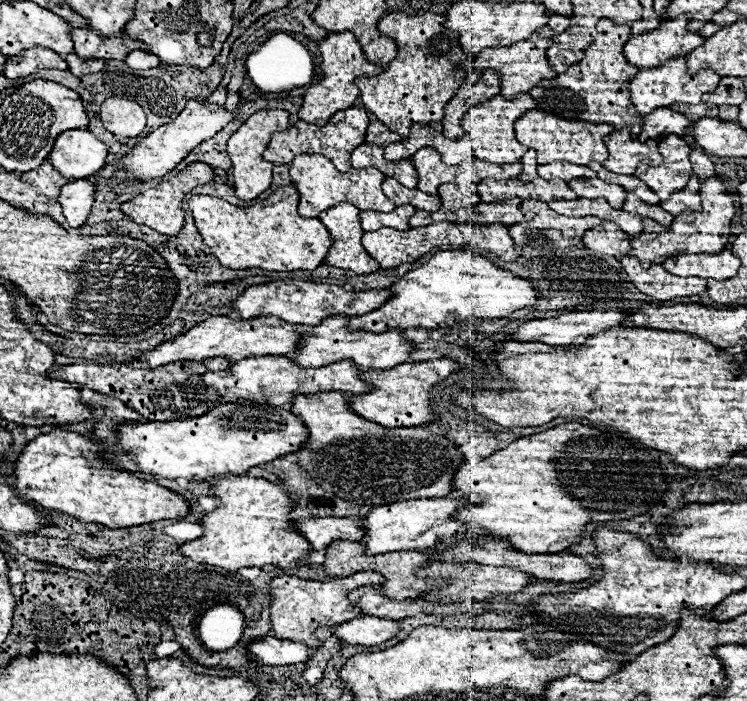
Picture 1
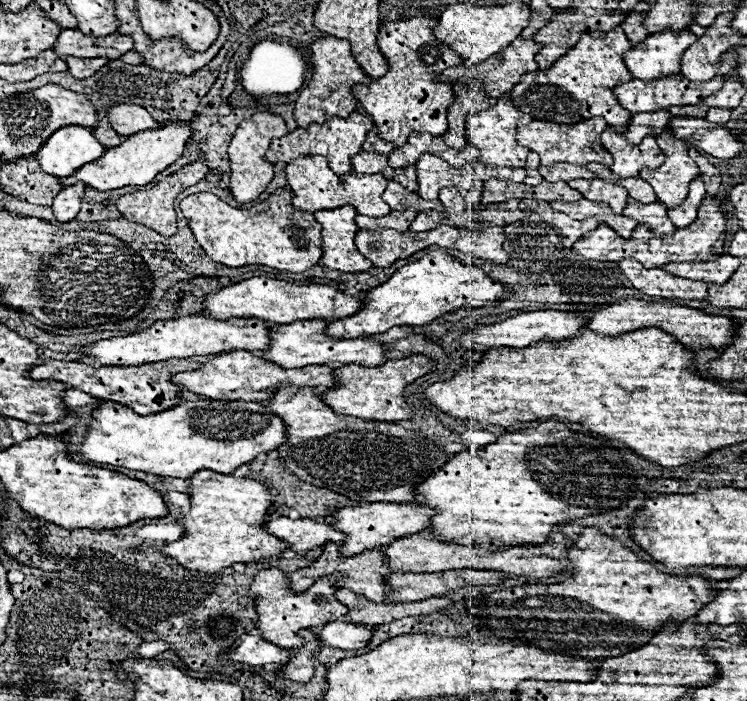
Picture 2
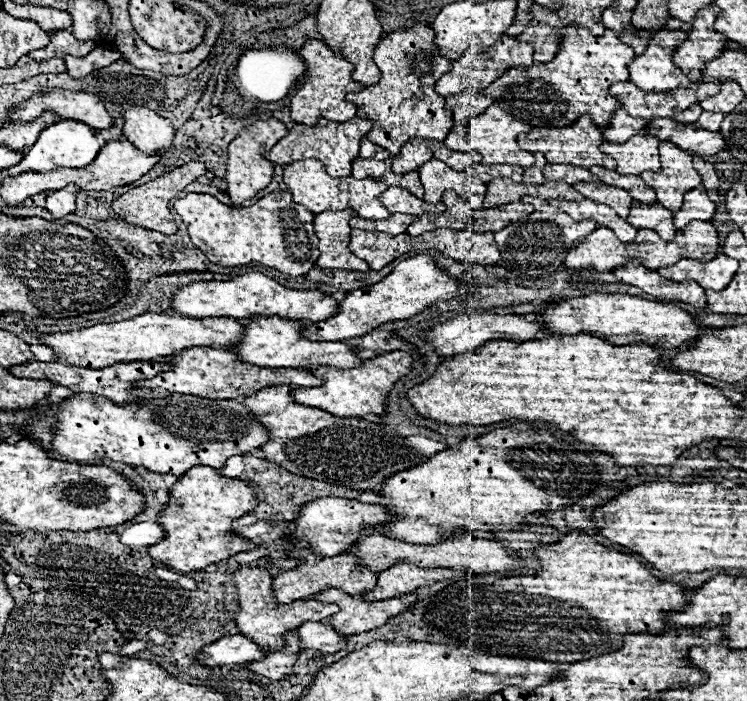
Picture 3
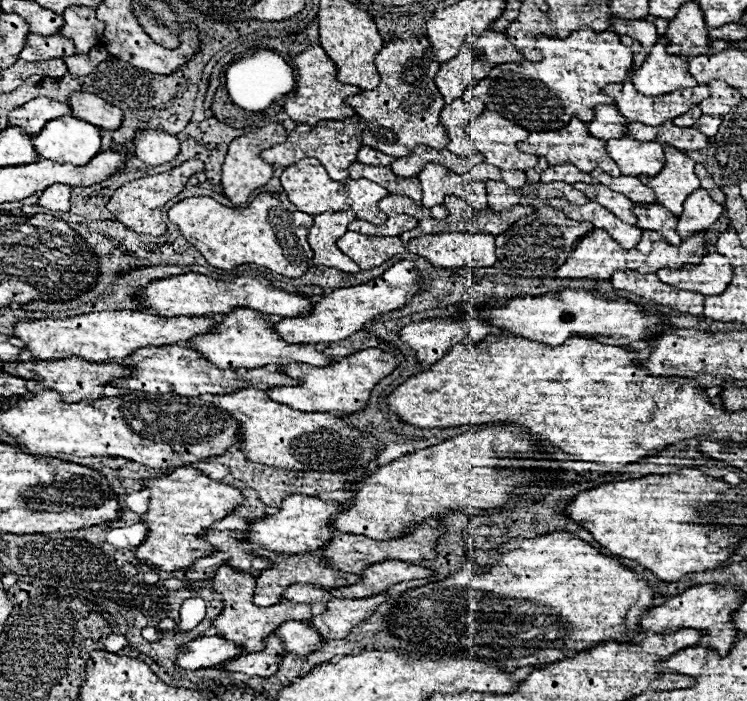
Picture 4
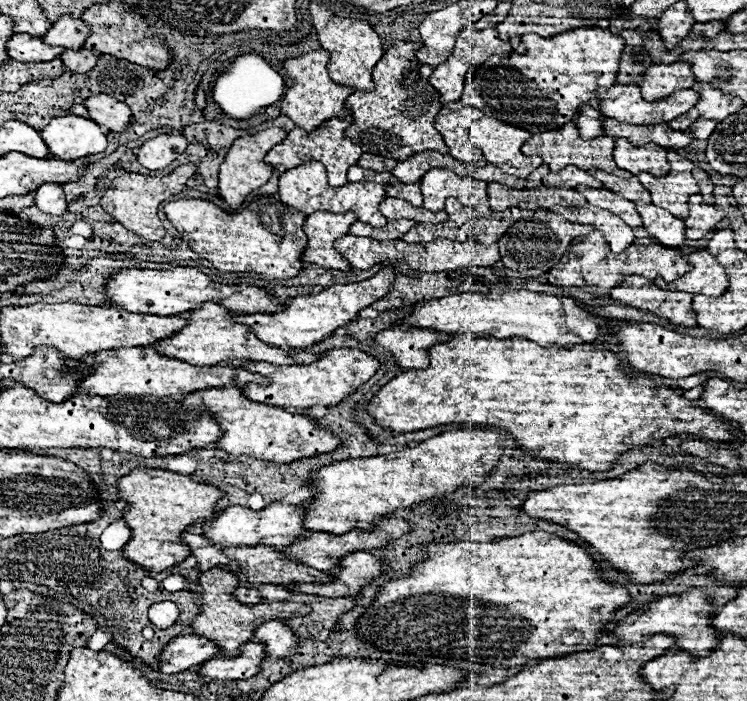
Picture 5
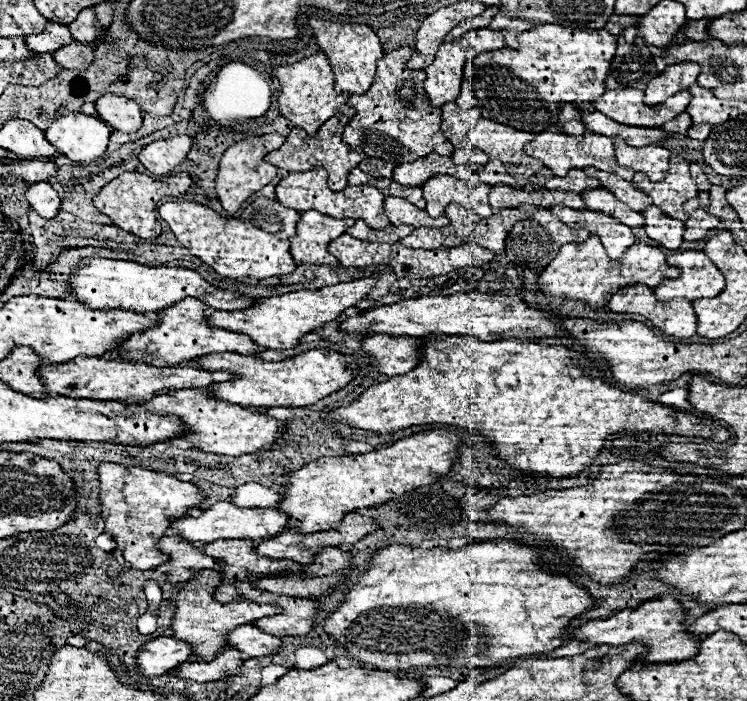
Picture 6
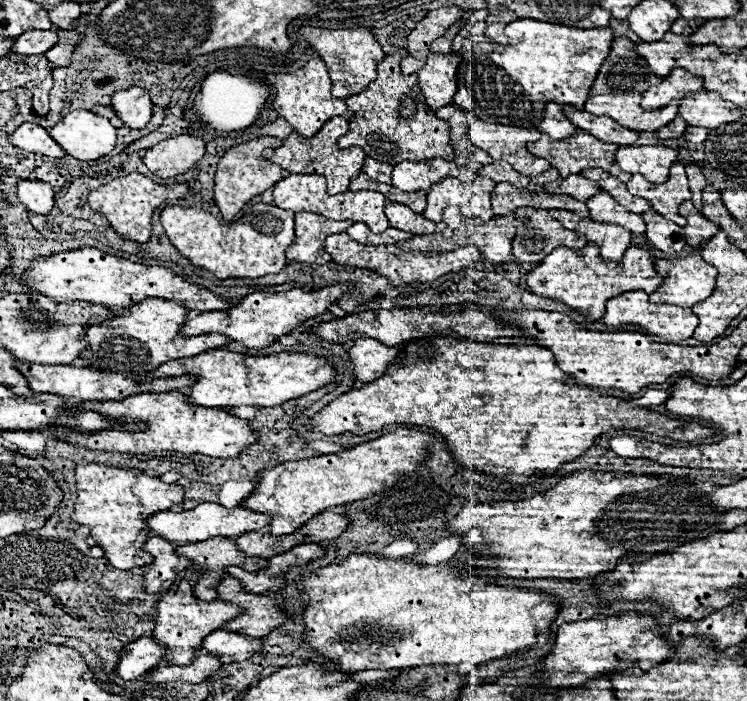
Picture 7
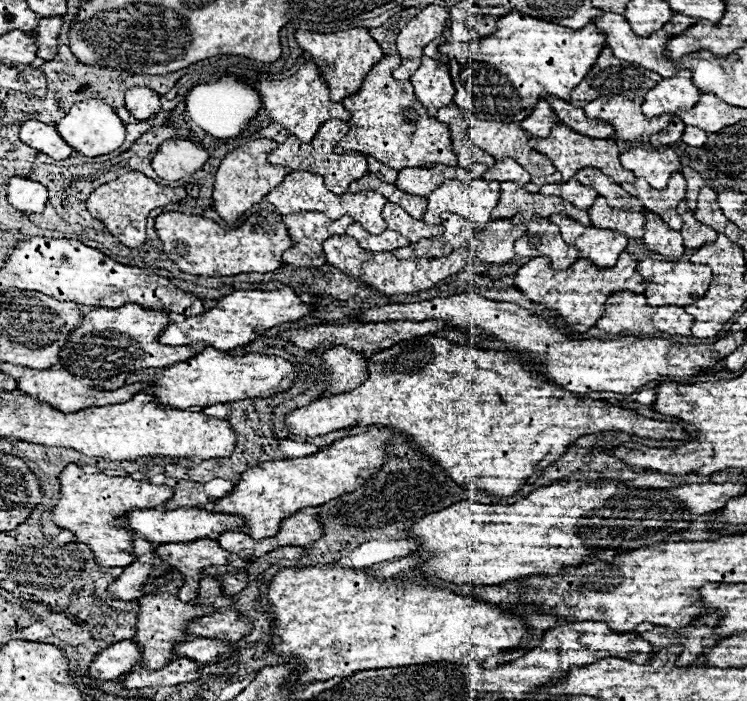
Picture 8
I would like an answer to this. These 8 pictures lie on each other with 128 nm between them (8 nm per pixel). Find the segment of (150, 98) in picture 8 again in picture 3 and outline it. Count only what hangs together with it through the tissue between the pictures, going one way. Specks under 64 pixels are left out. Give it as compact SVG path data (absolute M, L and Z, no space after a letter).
M60 88L32 96L16 112L10 114L10 122L34 120L44 110L54 110L60 116L60 120L80 120L92 128L102 128L102 130L112 128L112 116L108 114L106 106L100 102L98 96Z

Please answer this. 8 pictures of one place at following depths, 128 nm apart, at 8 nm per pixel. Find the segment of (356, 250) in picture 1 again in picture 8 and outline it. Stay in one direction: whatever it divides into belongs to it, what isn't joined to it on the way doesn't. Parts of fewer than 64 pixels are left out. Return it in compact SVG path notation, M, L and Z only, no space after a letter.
M296 212L282 216L282 220L292 240L296 242L284 252L282 260L286 264L302 268L326 264L322 242L330 236L344 234L346 228L354 222L348 216L342 216L342 220L328 220L326 216L320 216L320 212Z

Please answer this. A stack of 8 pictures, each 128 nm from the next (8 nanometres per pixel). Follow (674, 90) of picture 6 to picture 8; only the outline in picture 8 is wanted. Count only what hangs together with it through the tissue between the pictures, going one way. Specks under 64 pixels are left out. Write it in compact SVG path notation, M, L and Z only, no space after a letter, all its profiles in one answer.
M680 70L674 78L666 78L656 88L646 92L642 112L646 118L676 114L678 110L690 110L696 106L700 90L692 84L692 72Z

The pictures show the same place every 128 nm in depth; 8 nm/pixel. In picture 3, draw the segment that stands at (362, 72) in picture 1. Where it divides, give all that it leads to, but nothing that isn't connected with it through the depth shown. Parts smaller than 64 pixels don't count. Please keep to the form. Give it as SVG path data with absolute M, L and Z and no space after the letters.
M308 40L300 48L300 58L306 64L306 74L304 74L302 88L290 100L292 120L296 124L314 126L318 122L318 118L326 118L332 122L346 122L352 116L356 116L356 106L346 102L346 94L364 88L360 82L352 80L354 66L350 62L346 62L342 56L334 54L322 40Z

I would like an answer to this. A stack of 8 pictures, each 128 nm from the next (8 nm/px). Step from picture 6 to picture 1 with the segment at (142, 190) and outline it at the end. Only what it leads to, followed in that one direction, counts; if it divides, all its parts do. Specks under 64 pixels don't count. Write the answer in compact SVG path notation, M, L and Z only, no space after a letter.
M194 162L194 164L188 164L182 172L178 172L174 178L170 178L168 182L160 182L156 188L150 188L146 192L142 192L140 196L124 202L120 206L120 210L130 218L134 220L136 224L144 224L160 234L166 234L166 236L176 236L182 226L184 226L184 208L182 208L182 198L196 186L202 186L202 184L208 184L210 180L214 178L214 170L212 166L204 164L204 162Z

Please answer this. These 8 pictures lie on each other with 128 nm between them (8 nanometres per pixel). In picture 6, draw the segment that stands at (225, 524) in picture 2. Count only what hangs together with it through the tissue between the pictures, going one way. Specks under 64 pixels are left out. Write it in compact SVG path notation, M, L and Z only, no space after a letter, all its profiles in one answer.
M102 462L98 466L100 482L100 512L108 512L104 520L104 532L108 532L116 548L112 556L118 564L136 570L152 570L168 562L168 554L156 550L156 542L170 526L170 518L180 518L188 508L198 506L204 500L192 482L182 482L166 472L154 472L146 468L124 468L120 464Z

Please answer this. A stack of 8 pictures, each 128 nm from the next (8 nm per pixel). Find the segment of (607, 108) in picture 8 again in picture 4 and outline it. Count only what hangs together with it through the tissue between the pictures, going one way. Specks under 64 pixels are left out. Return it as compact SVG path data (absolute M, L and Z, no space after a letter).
M620 82L620 84L608 84L602 90L606 96L610 96L614 100L614 106L620 110L620 114L628 120L628 122L642 122L648 126L660 126L676 116L686 114L690 108L698 106L700 100L706 100L710 96L708 86L698 84L696 88L683 88L670 92L668 96L656 96L656 98L648 98L648 96L640 96L640 92L636 92L632 82Z

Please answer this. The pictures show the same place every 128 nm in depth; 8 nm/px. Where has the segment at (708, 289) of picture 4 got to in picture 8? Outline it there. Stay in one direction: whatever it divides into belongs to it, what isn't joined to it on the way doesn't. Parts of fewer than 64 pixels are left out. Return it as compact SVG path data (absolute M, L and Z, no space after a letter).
M640 260L638 262L638 272L642 276L642 284L646 286L644 296L650 306L684 306L692 304L696 298L702 298L710 286L712 280L712 270L702 264L692 264L692 262L662 262L662 260Z

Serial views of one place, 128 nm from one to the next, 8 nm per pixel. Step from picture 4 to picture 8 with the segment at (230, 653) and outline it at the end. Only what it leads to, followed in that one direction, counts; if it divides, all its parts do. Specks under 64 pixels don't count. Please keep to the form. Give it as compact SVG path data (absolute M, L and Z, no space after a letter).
M132 640L116 642L94 656L88 666L88 676L94 680L118 680L122 674L132 672L140 662L140 648Z

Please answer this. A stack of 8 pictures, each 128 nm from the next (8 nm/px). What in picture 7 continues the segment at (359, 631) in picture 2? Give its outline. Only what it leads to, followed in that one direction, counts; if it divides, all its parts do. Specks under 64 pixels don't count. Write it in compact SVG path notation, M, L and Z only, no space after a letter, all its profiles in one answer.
M216 630L212 632L212 636L204 638L200 654L214 654L220 658L230 656L234 662L240 662L248 660L258 650L260 650L260 638L248 638L226 630Z

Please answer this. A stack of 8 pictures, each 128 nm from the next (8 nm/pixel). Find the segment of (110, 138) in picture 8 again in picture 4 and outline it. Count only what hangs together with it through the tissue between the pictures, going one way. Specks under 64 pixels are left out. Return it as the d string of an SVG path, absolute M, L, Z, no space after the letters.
M74 116L50 120L32 142L40 158L64 164L86 164L102 146L100 128Z

